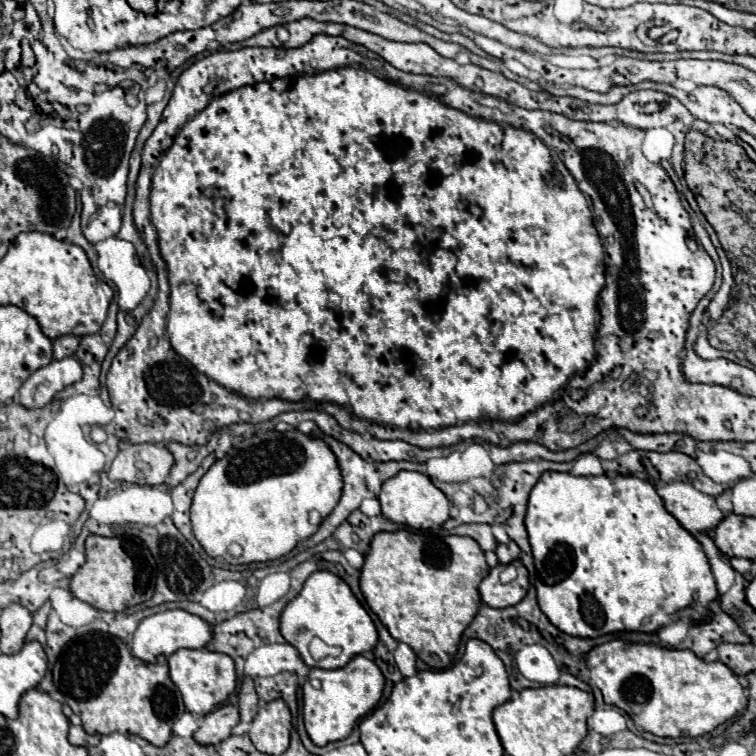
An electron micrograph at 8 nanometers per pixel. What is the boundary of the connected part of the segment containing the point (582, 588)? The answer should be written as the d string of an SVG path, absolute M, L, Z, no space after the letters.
M544 472L538 480L538 484L532 488L530 492L530 500L528 500L528 512L526 512L526 530L530 536L530 546L532 546L532 554L534 554L534 564L538 570L538 578L536 578L536 590L538 590L538 604L542 608L542 612L548 616L548 620L562 632L570 634L570 636L582 636L582 638L596 638L596 636L604 636L610 632L622 632L622 630L632 630L632 632L654 632L666 624L670 624L676 618L680 618L682 614L678 614L678 610L692 606L692 614L686 614L686 618L692 620L700 620L700 616L708 616L708 602L718 598L718 590L716 590L716 582L714 582L714 574L710 570L708 558L700 546L700 542L680 526L680 522L666 512L662 498L656 494L654 486L648 480L640 480L634 474L618 474L618 476L572 476L566 472Z

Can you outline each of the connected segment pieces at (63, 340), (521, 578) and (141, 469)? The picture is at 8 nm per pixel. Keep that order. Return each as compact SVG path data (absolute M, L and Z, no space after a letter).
M60 336L52 344L54 344L54 358L60 360L64 356L74 356L76 354L80 338L78 336Z
M514 560L514 566L518 570L518 578L510 584L500 584L500 580L498 580L502 566L492 568L490 574L482 580L478 590L480 590L484 604L488 604L492 608L508 608L508 606L518 604L526 596L526 592L528 592L528 570L524 568L524 564L520 560Z
M128 444L114 458L108 478L134 484L162 484L174 466L164 444Z

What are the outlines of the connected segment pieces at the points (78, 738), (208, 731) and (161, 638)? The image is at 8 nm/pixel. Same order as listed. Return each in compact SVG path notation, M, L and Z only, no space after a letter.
M70 726L70 744L76 744L76 746L84 746L84 748L92 748L100 742L100 734L86 734L82 726Z
M224 704L204 716L204 724L194 732L200 744L218 744L226 740L232 728L240 722L240 710L234 704Z
M176 608L176 610L164 610L164 612L144 618L130 640L130 648L136 658L140 658L144 662L152 662L158 654L170 656L180 648L190 648L190 650L206 648L206 644L212 640L212 636L214 636L212 626L204 618Z

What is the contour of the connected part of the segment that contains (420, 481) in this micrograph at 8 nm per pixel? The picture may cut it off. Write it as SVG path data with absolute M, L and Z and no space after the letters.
M398 472L396 476L392 476L392 480L384 482L378 500L382 504L382 514L388 520L410 526L414 530L430 530L442 526L450 518L450 508L452 508L446 494L432 484L430 476L420 472Z

